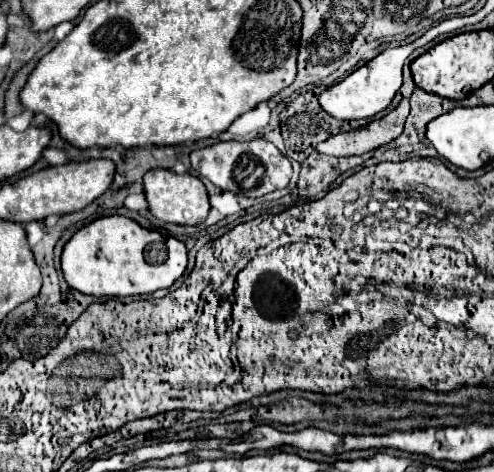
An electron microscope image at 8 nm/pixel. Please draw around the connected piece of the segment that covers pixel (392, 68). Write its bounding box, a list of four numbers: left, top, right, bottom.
[319,23,457,119]

